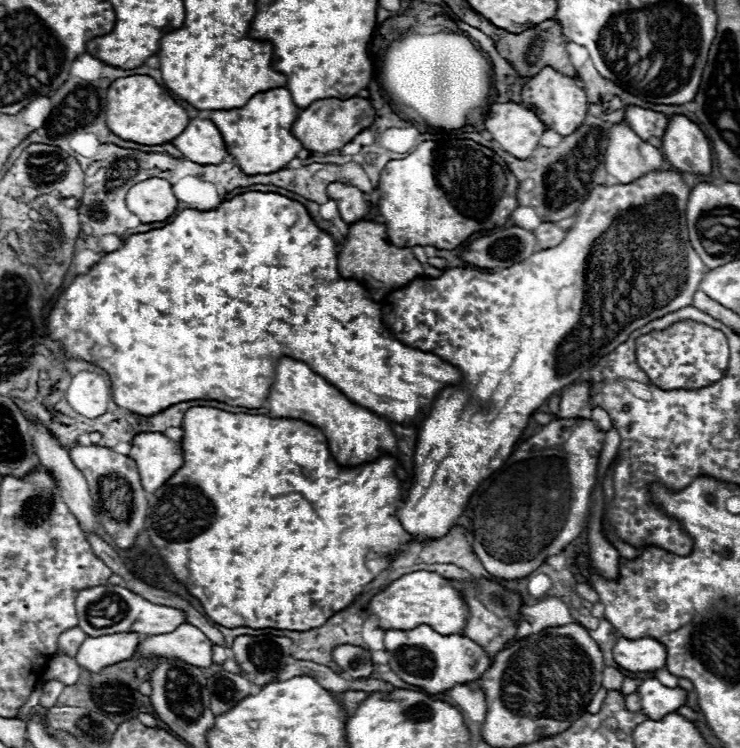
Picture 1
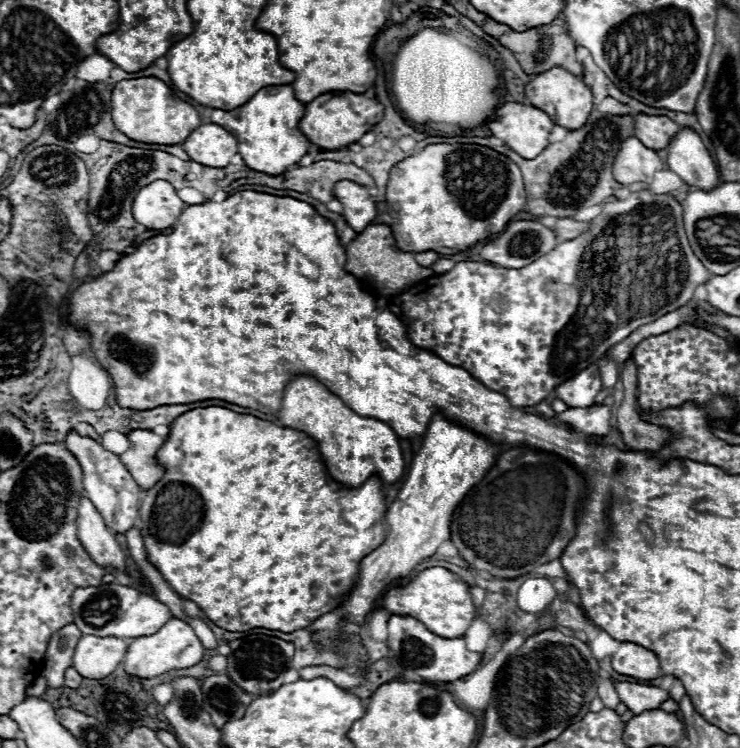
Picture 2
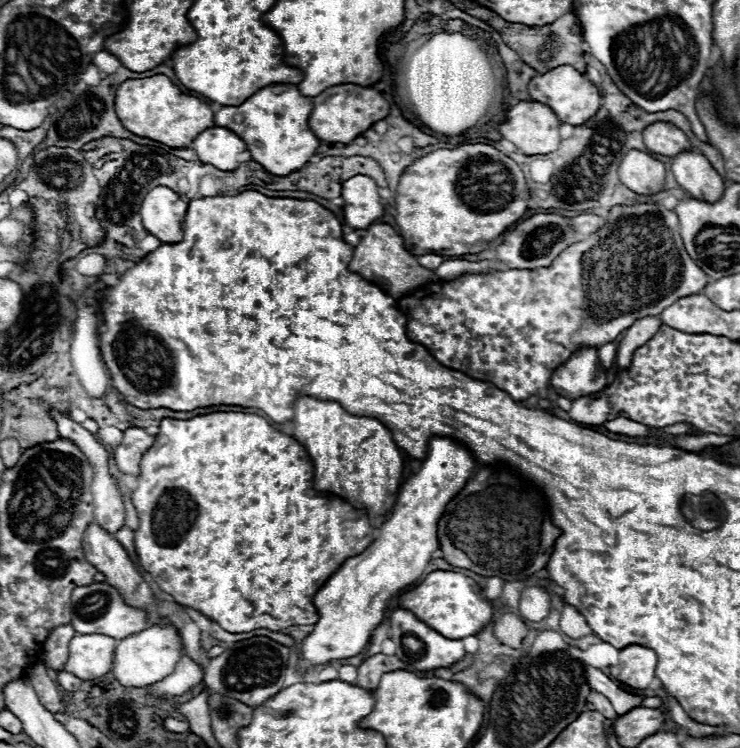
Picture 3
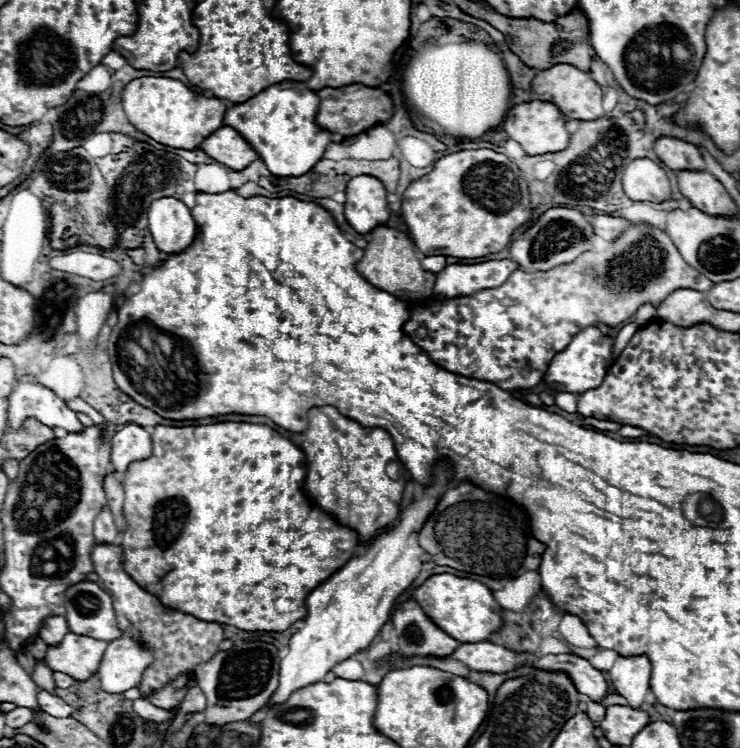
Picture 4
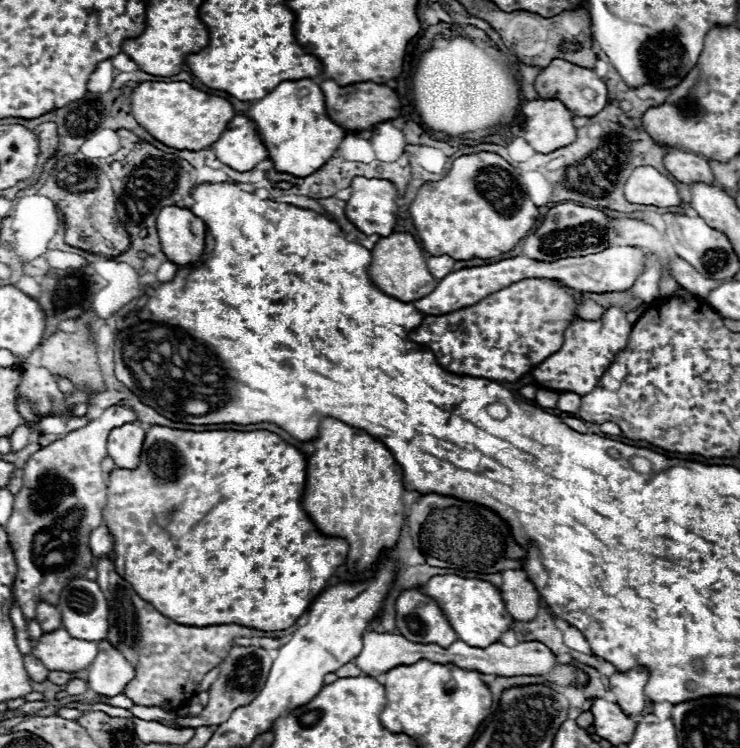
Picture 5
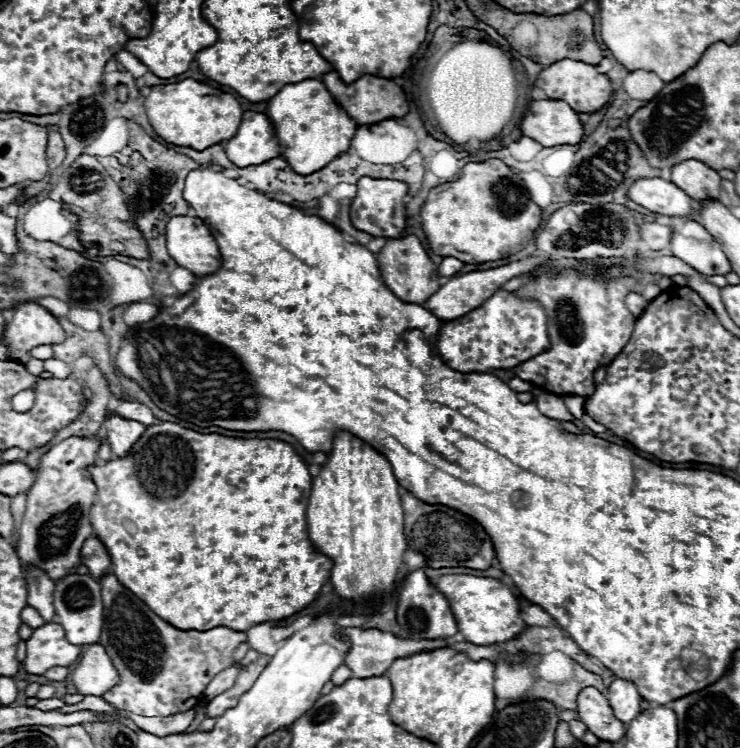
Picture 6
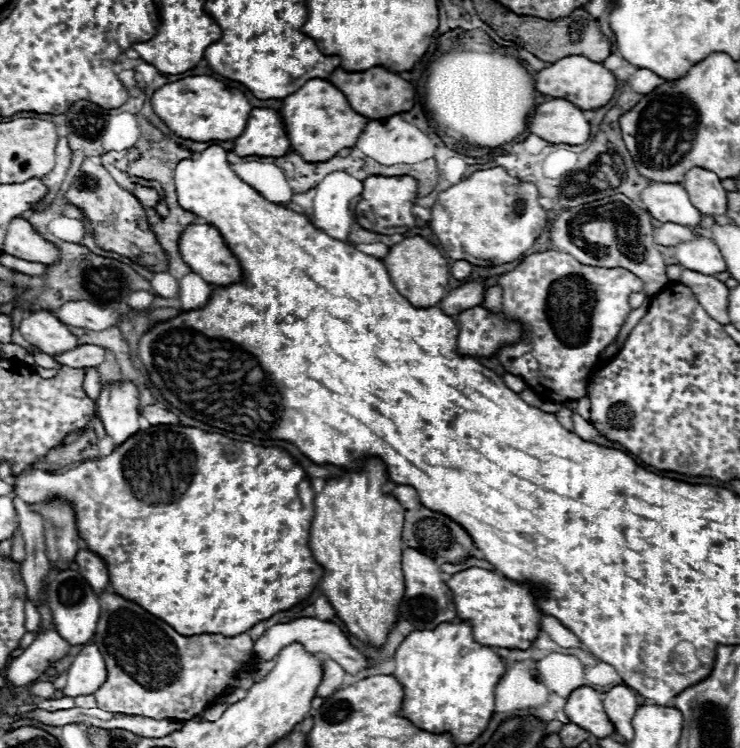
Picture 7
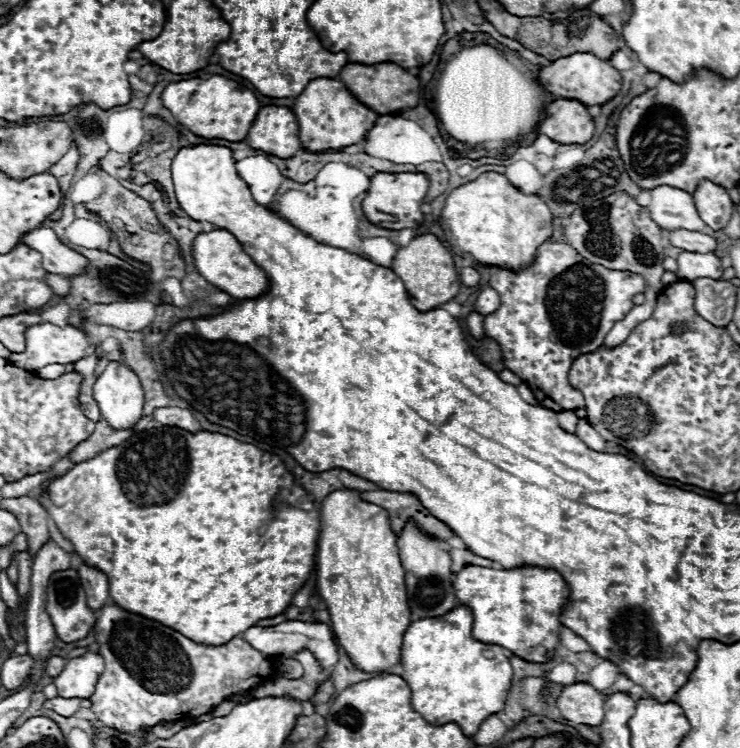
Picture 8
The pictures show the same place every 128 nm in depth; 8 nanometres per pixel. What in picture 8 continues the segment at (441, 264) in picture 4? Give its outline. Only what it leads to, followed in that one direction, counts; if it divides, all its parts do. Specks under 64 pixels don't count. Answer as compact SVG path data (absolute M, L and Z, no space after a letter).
M470 266L460 268L460 270L458 270L458 276L460 276L460 282L462 282L464 286L476 286L476 284L480 282L480 274L478 274L474 268L470 268Z

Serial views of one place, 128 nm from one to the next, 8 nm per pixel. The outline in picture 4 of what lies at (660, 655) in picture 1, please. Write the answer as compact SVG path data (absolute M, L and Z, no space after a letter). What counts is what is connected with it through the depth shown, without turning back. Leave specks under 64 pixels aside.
M646 654L640 656L620 656L616 664L608 670L610 682L616 694L624 696L630 706L640 708L644 696L650 688L652 664Z

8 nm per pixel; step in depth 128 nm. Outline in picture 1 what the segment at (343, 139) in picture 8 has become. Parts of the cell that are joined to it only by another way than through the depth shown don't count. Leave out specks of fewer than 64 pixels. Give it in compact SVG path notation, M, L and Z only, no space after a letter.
M274 88L260 92L248 100L242 108L232 110L214 110L210 120L220 130L228 154L248 176L270 174L282 170L296 154L302 150L300 140L290 132L294 120L298 118L300 108L292 102L292 96L286 88Z

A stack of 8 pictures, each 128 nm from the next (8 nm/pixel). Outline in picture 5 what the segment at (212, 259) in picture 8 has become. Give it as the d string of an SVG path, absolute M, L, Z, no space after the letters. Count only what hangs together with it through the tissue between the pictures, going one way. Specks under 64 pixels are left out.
M166 206L156 220L160 248L168 260L178 266L192 264L200 258L204 248L206 224L188 208Z

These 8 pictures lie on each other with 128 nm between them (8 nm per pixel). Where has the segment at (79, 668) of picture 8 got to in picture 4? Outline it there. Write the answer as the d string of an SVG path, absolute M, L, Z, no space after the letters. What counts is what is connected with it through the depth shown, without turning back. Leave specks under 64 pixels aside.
M118 638L108 642L104 658L98 668L102 690L110 694L126 692L142 682L144 670L154 662L150 650L146 650L136 638Z

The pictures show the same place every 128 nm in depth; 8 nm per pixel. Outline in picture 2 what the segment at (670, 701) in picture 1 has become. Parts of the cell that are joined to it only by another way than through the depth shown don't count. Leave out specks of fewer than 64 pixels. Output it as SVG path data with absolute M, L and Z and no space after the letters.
M616 682L616 692L620 700L634 712L642 714L644 710L656 710L670 694L658 686L644 686L644 684L630 684L630 682Z

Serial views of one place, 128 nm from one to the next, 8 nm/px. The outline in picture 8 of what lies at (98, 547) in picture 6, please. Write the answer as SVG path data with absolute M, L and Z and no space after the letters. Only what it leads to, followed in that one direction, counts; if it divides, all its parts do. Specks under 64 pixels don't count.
M82 562L82 566L78 568L78 576L80 576L80 582L82 582L82 588L86 592L86 600L88 600L88 606L92 610L98 610L102 608L104 604L108 604L108 578L104 572L88 566Z

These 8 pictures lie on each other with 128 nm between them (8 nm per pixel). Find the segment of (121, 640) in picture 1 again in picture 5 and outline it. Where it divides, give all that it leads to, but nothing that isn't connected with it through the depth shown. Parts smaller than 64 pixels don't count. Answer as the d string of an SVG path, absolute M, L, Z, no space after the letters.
M66 630L44 634L32 644L32 656L36 656L48 670L62 670L68 674L86 670L98 654L98 642L72 638Z

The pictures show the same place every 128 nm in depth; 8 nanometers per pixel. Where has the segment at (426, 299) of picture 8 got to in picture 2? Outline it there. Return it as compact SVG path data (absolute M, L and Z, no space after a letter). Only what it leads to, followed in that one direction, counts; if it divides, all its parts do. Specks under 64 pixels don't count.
M368 224L360 234L356 234L356 238L346 246L344 270L360 280L374 280L374 290L382 296L400 294L400 290L406 290L434 274L430 268L420 266L412 252L396 250L392 230L386 224Z

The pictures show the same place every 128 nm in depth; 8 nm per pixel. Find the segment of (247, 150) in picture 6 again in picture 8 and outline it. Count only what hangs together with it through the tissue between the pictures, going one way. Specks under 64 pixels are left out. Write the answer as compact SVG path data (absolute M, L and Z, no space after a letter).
M282 106L260 108L244 142L254 150L262 150L272 156L294 156L294 152L302 148L296 116L290 108Z

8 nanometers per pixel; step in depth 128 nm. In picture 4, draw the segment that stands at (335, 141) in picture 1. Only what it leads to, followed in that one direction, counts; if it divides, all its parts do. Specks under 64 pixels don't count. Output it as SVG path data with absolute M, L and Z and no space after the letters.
M350 84L350 86L340 86L340 88L322 88L318 92L320 96L320 106L316 114L316 124L332 134L340 134L344 138L356 136L376 124L388 122L394 114L392 100L386 92L380 88L370 88L364 84Z

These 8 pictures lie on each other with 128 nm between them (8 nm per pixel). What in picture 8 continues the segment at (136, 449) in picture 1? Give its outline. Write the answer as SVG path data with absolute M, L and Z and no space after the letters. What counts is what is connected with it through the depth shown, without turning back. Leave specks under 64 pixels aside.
M110 362L94 382L94 400L110 428L132 430L142 416L144 390L130 368Z

